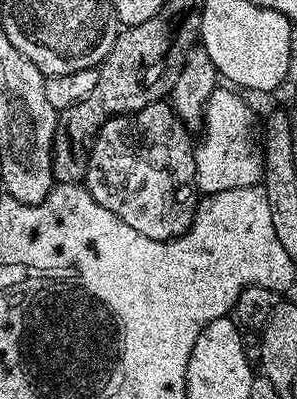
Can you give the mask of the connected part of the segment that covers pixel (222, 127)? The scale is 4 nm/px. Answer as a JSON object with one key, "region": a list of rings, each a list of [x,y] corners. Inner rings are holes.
{"region":[[[218,87],[213,90],[211,99],[205,104],[205,115],[203,118],[203,130],[205,129],[205,134],[202,135],[201,145],[199,141],[199,148],[195,153],[197,159],[197,170],[193,176],[193,183],[198,194],[204,195],[206,193],[218,193],[219,191],[235,191],[239,187],[251,187],[252,185],[256,185],[262,180],[262,154],[257,151],[253,153],[253,109],[240,96],[244,97],[236,88]]]}

